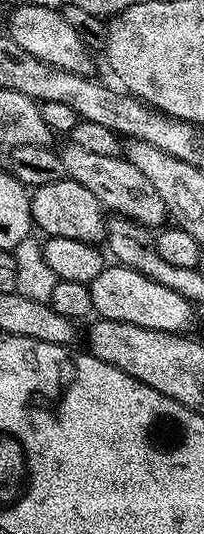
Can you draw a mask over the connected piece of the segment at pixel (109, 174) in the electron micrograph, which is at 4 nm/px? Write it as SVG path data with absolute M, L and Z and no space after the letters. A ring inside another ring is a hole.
M72 142L66 143L66 148L62 147L60 153L66 177L79 182L79 186L87 186L87 190L91 190L91 194L99 198L102 208L134 220L150 230L160 229L166 223L167 209L163 198L159 198L151 178L146 178L139 169L131 166L131 162L125 159L124 155L90 154L89 151L75 146Z

